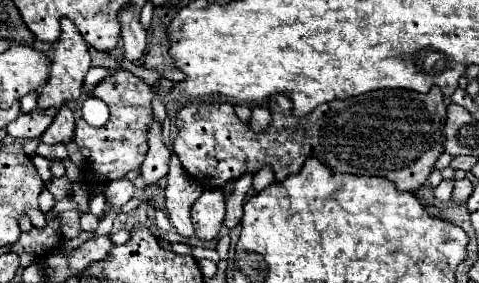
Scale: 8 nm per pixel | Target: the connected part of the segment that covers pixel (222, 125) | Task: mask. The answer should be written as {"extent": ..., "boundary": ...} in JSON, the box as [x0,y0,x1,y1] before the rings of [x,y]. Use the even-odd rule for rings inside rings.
{"extent":[173,87,447,191],"boundary":[[[439,87],[429,93],[409,89],[369,91],[315,107],[305,117],[289,113],[279,115],[279,119],[271,117],[269,127],[261,133],[253,133],[241,123],[229,103],[189,103],[177,113],[179,133],[173,149],[203,189],[221,189],[227,181],[247,171],[255,173],[263,165],[271,165],[275,179],[283,181],[289,173],[301,171],[301,165],[313,153],[333,171],[377,175],[393,181],[399,191],[417,191],[443,153],[445,117],[447,107]]]}

